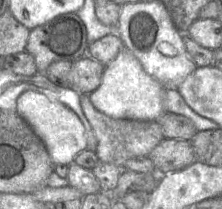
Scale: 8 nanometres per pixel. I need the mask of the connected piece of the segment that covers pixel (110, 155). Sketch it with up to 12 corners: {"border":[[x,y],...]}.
{"border":[[80,104],[101,162],[124,169],[165,139],[158,121],[111,118]]}

